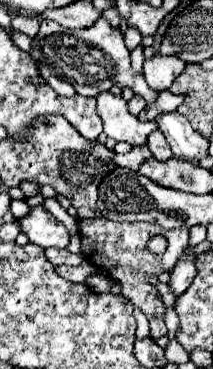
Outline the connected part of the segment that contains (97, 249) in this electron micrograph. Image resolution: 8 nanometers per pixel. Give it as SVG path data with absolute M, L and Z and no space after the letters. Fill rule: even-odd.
M105 217L95 219L79 219L79 235L81 235L81 255L91 261L97 269L105 271L113 281L121 285L121 295L125 295L137 309L141 309L151 323L151 337L161 337L167 333L165 329L165 305L159 299L159 291L149 283L151 277L159 277L163 271L171 271L179 253L185 249L189 241L189 228L163 229L155 223L115 223ZM153 235L167 237L167 253L157 257L145 251L145 243Z

